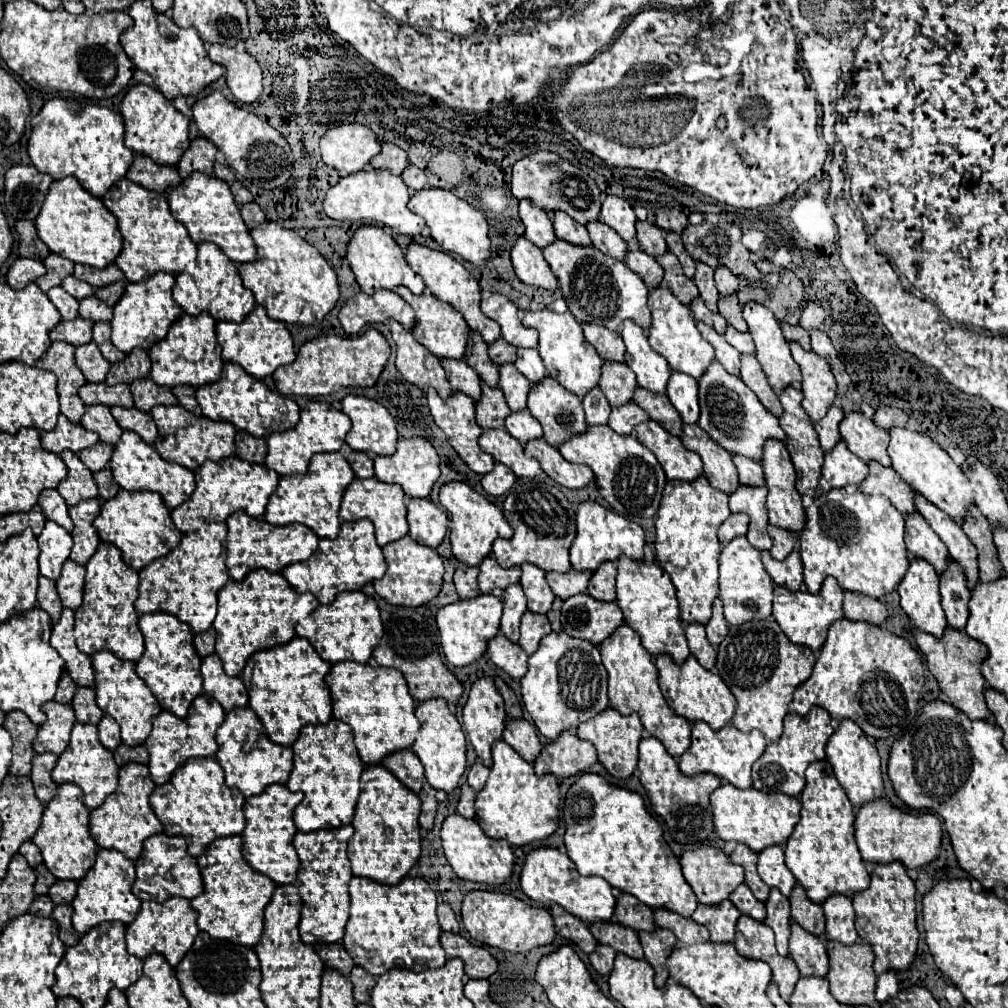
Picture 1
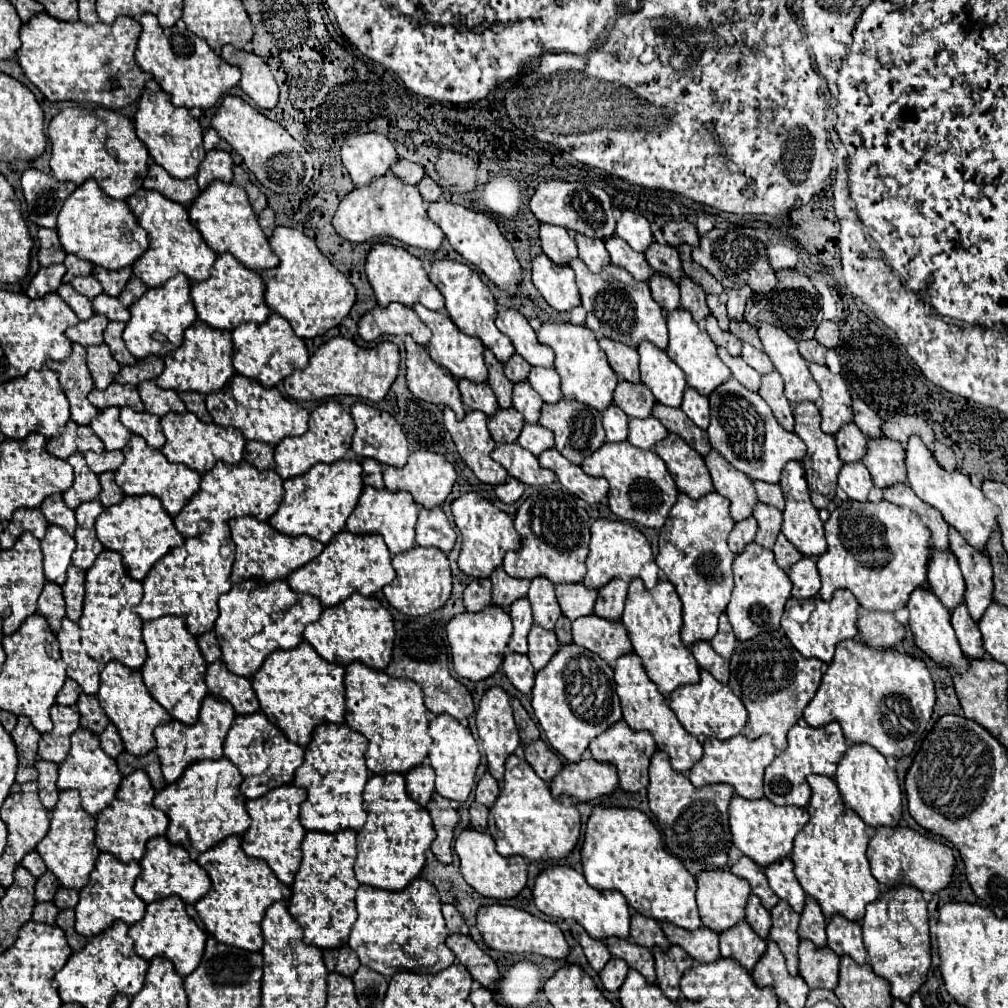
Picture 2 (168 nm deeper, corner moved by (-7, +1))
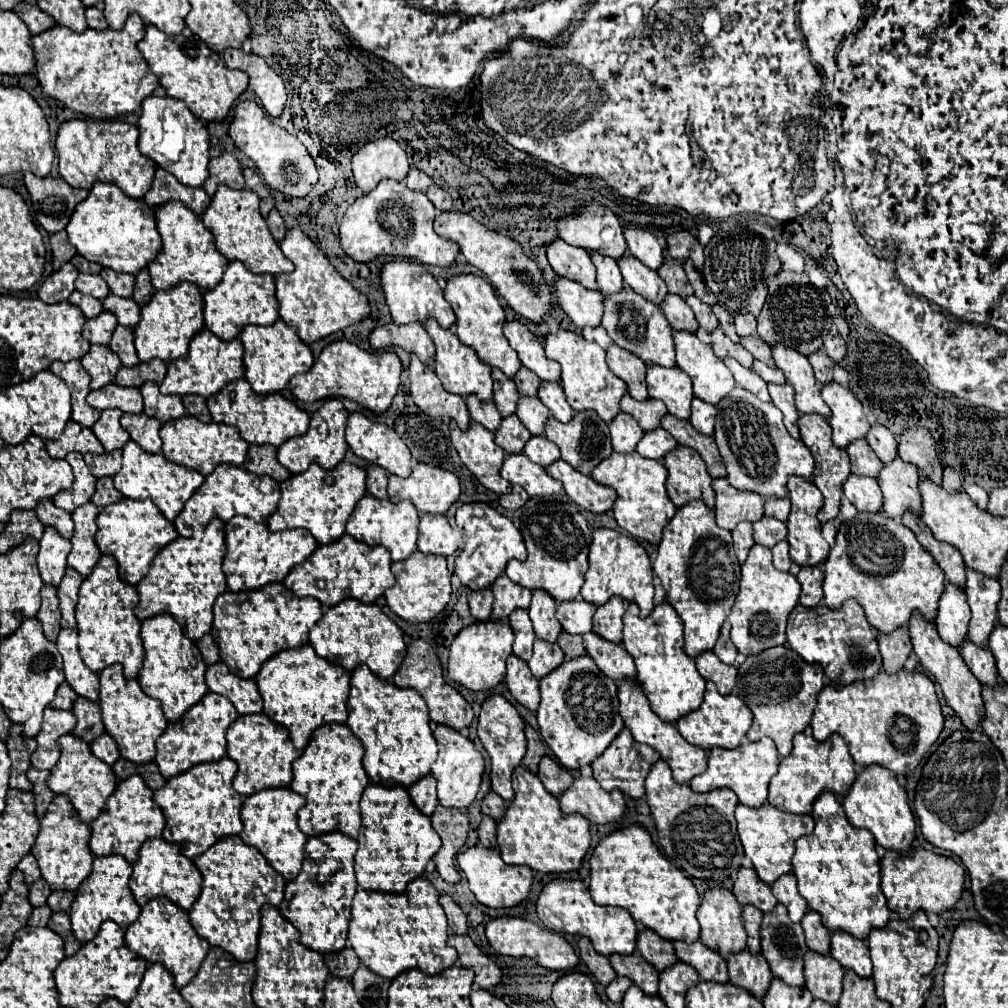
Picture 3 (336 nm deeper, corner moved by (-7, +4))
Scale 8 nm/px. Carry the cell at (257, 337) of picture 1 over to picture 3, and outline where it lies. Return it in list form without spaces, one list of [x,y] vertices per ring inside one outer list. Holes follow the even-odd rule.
[[[281,319],[269,327],[257,327],[257,325],[245,327],[245,331],[241,333],[241,343],[245,347],[243,353],[245,379],[259,395],[271,395],[283,391],[293,375],[307,373],[313,365],[311,349],[305,343],[301,343],[297,331],[293,331],[293,327],[285,325]]]

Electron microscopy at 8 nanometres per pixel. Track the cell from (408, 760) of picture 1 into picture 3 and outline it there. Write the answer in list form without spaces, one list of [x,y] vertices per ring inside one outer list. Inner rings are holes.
[[[431,775],[419,779],[419,781],[409,789],[409,795],[411,795],[413,803],[417,805],[417,809],[419,809],[423,815],[427,815],[427,817],[433,815],[433,811],[435,811],[435,807],[437,807],[439,801],[437,801],[435,779],[433,779]]]

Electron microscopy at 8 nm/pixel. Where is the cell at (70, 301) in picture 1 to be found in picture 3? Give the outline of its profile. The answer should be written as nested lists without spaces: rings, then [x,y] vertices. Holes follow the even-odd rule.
[[[75,291],[71,297],[69,297],[69,303],[73,303],[73,305],[77,305],[83,313],[85,313],[85,317],[97,317],[101,311],[103,311],[103,303],[99,301],[99,299],[95,299],[95,297],[91,297],[91,295],[81,295],[79,291]]]

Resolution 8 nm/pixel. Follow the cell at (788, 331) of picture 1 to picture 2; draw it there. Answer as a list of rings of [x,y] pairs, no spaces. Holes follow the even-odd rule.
[[[801,340],[799,342],[799,352],[807,362],[817,362],[817,364],[825,364],[825,348],[815,340]]]

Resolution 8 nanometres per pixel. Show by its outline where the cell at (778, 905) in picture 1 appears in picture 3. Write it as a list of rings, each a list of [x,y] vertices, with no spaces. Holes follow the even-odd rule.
[[[777,905],[773,911],[763,915],[761,921],[761,955],[767,959],[769,969],[773,973],[773,977],[781,979],[783,983],[791,985],[791,987],[803,987],[805,985],[805,977],[803,977],[803,957],[807,953],[807,945],[805,945],[805,935],[799,923],[793,923],[785,911],[785,907]]]

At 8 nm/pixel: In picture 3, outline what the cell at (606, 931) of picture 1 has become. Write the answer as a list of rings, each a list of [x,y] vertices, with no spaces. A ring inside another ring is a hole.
[[[611,955],[609,957],[611,967],[619,977],[631,979],[645,995],[657,995],[657,985],[659,985],[659,973],[655,971],[653,965],[645,963],[641,955]]]

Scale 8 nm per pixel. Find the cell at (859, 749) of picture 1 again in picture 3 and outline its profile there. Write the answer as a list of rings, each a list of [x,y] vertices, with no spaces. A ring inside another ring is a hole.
[[[869,767],[869,771],[859,771],[857,781],[843,797],[843,809],[849,823],[853,827],[871,831],[877,845],[883,849],[891,849],[901,855],[909,855],[909,851],[913,851],[915,817],[909,807],[905,789],[897,783],[895,775],[889,775],[889,771],[885,771],[885,767]]]

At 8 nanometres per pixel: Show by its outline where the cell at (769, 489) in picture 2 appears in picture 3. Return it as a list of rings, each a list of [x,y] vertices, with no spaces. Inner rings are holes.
[[[767,499],[765,501],[765,515],[775,517],[775,519],[779,519],[783,523],[787,523],[789,511],[791,511],[789,499]]]

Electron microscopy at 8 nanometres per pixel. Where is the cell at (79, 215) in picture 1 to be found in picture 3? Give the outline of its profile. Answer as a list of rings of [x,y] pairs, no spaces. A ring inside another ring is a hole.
[[[95,183],[93,185],[93,189],[89,191],[89,197],[77,205],[77,211],[73,211],[73,219],[67,225],[67,233],[69,233],[69,243],[77,249],[77,253],[81,257],[95,261],[103,267],[109,267],[117,273],[137,275],[151,261],[155,261],[157,253],[161,251],[161,235],[159,235],[157,223],[155,223],[155,207],[149,207],[143,199],[127,197],[113,183]]]

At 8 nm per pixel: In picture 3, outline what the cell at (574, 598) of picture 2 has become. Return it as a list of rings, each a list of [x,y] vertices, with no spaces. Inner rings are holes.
[[[581,597],[573,603],[561,603],[557,607],[557,619],[563,625],[563,631],[571,635],[585,635],[591,631],[591,619],[597,607],[589,607]]]

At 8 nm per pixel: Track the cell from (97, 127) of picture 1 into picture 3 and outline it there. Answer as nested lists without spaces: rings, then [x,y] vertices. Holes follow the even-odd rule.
[[[71,119],[65,121],[59,127],[57,133],[57,157],[59,157],[59,175],[71,185],[71,187],[81,187],[81,189],[91,189],[93,183],[97,181],[107,181],[115,183],[125,191],[125,195],[133,199],[141,199],[147,191],[149,185],[153,183],[155,169],[157,165],[153,159],[143,157],[137,149],[137,139],[139,139],[139,129],[107,119],[107,121],[93,121],[93,119]]]

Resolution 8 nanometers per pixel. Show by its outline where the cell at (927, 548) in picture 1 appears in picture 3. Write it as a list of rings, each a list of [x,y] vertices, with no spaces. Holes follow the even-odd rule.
[[[945,585],[941,595],[941,607],[935,619],[937,631],[947,645],[959,649],[961,643],[967,639],[967,625],[971,619],[971,609],[965,599],[965,591],[957,591],[957,587]]]

